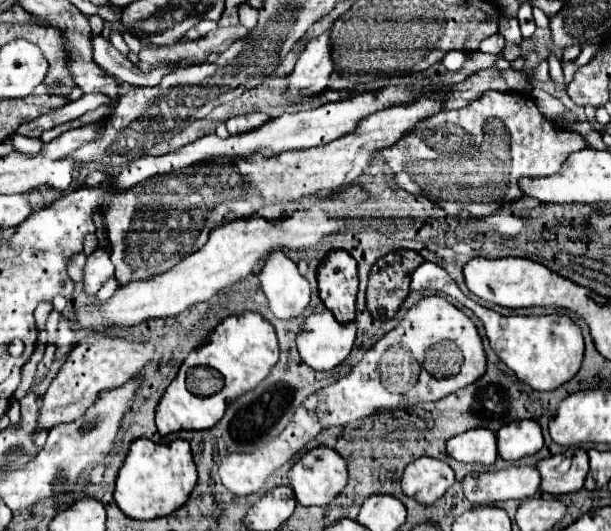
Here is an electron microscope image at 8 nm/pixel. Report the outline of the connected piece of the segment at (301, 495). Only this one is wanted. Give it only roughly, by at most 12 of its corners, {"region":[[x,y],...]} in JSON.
{"region":[[317,446],[287,476],[299,504],[325,506],[345,488],[347,466]]}

